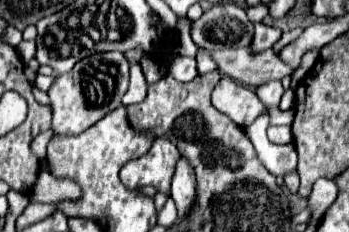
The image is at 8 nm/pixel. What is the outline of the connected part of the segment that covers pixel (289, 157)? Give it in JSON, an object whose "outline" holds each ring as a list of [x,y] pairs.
{"outline":[[[263,113],[262,117],[258,117],[258,121],[246,129],[248,137],[252,139],[254,143],[254,149],[260,157],[260,161],[264,163],[264,167],[276,175],[276,177],[282,177],[290,171],[296,169],[296,163],[298,163],[298,153],[293,142],[282,145],[272,145],[268,139],[266,139],[266,127],[269,126],[269,115]]]}

